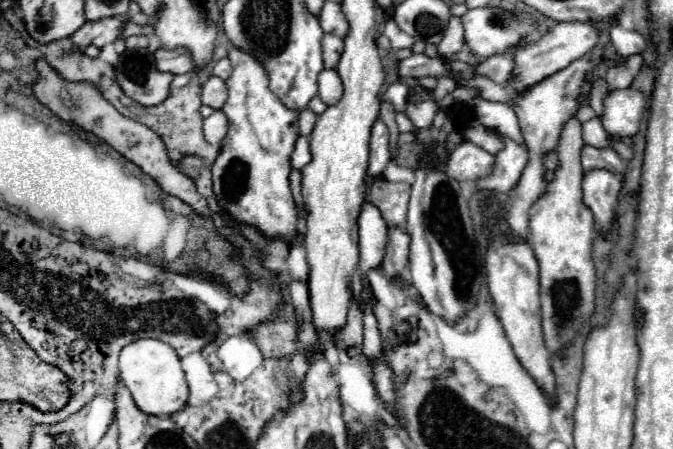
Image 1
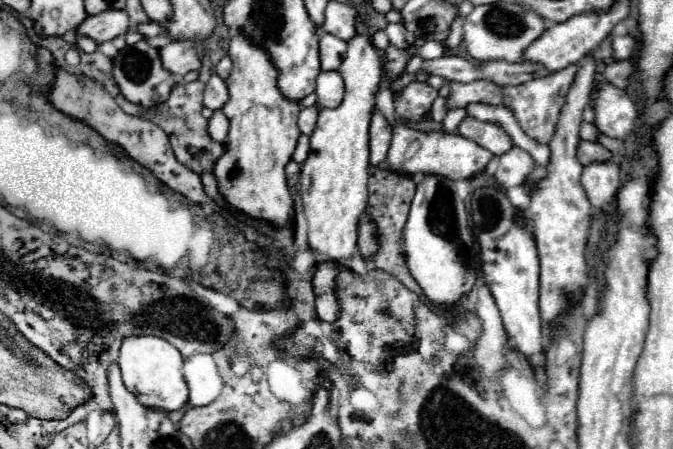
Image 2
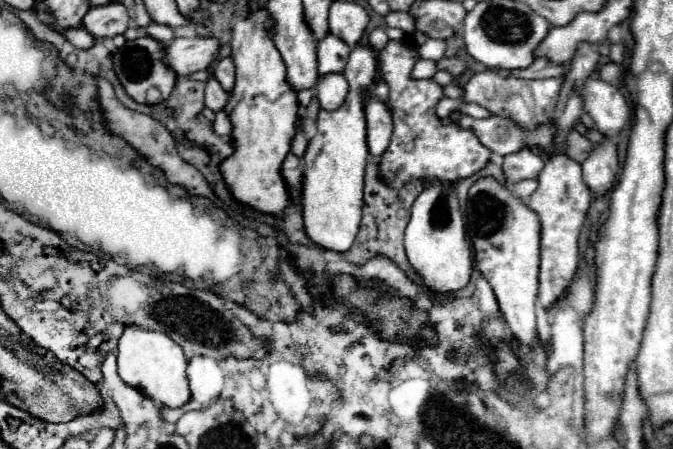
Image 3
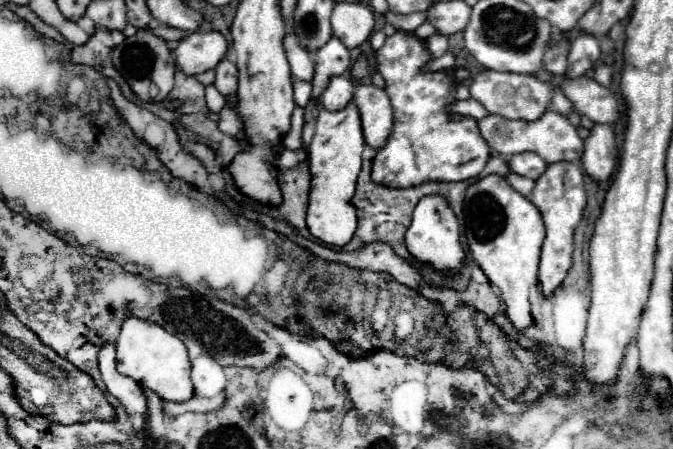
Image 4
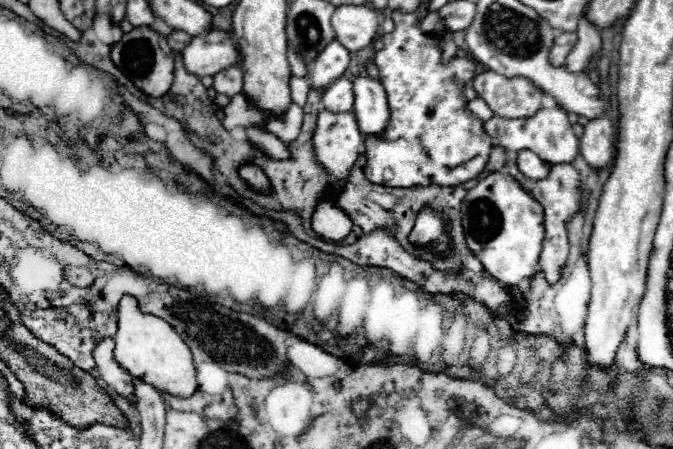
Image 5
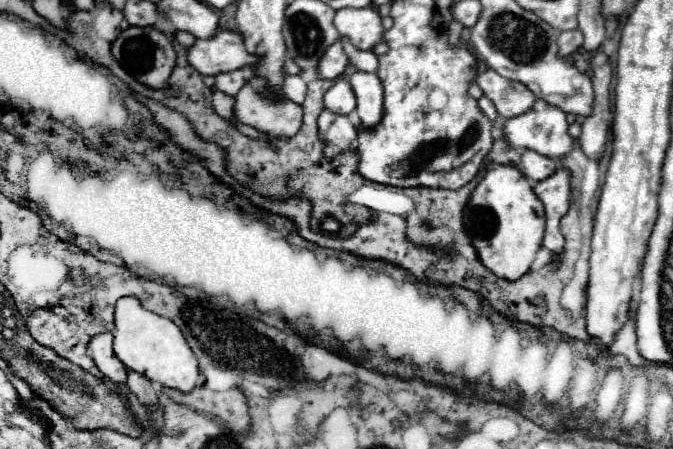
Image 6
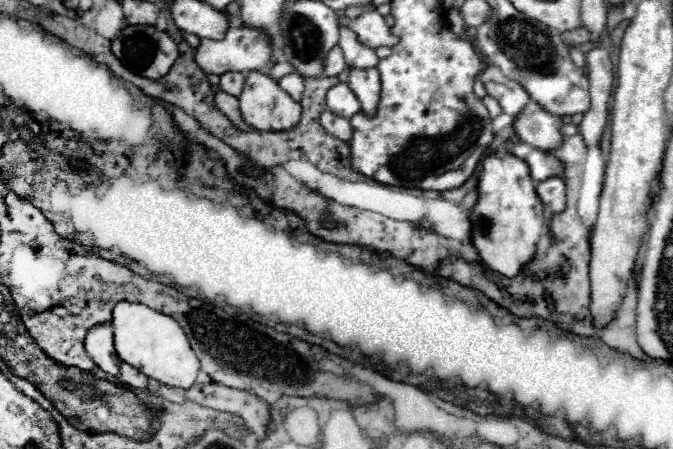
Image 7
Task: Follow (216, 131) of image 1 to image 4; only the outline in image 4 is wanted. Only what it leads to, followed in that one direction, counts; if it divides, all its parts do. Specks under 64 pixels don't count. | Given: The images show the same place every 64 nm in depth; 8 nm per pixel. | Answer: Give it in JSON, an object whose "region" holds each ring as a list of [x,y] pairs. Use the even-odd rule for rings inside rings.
{"region":[[[230,98],[230,100],[226,102],[226,106],[220,110],[218,116],[220,116],[218,128],[220,128],[224,134],[228,134],[228,136],[236,136],[238,130],[242,128],[242,122],[240,122],[236,110],[234,110],[234,98]]]}

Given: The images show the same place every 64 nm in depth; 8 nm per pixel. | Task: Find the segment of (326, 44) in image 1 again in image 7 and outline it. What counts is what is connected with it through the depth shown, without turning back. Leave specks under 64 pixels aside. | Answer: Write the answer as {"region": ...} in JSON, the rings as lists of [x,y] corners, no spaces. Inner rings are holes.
{"region":[[[334,46],[334,48],[328,52],[326,60],[324,60],[324,74],[326,74],[326,76],[338,76],[344,68],[346,68],[344,54],[342,54],[340,46]]]}

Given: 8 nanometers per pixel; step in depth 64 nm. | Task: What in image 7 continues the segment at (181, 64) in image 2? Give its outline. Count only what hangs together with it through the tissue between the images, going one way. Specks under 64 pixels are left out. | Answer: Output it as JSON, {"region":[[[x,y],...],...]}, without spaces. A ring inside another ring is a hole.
{"region":[[[246,26],[230,28],[222,40],[202,40],[194,52],[194,58],[200,70],[204,70],[206,74],[218,74],[218,76],[230,70],[238,70],[238,72],[260,70],[272,60],[272,56],[274,56],[274,50],[270,40],[262,32]]]}

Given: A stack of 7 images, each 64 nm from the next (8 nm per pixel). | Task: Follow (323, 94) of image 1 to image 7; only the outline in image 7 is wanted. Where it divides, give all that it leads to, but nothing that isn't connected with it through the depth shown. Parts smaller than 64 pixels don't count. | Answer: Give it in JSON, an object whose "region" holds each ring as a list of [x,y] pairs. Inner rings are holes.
{"region":[[[340,82],[328,90],[326,104],[328,104],[330,112],[340,114],[344,118],[352,118],[356,112],[360,112],[360,102],[356,100],[354,92],[344,82]]]}

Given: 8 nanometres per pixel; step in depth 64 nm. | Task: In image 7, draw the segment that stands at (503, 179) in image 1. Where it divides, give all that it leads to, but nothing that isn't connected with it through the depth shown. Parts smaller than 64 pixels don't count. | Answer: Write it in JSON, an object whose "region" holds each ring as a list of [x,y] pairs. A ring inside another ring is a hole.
{"region":[[[530,150],[524,162],[530,168],[530,176],[534,182],[542,182],[550,176],[562,176],[564,168],[560,160],[552,152],[542,152],[542,150]]]}

